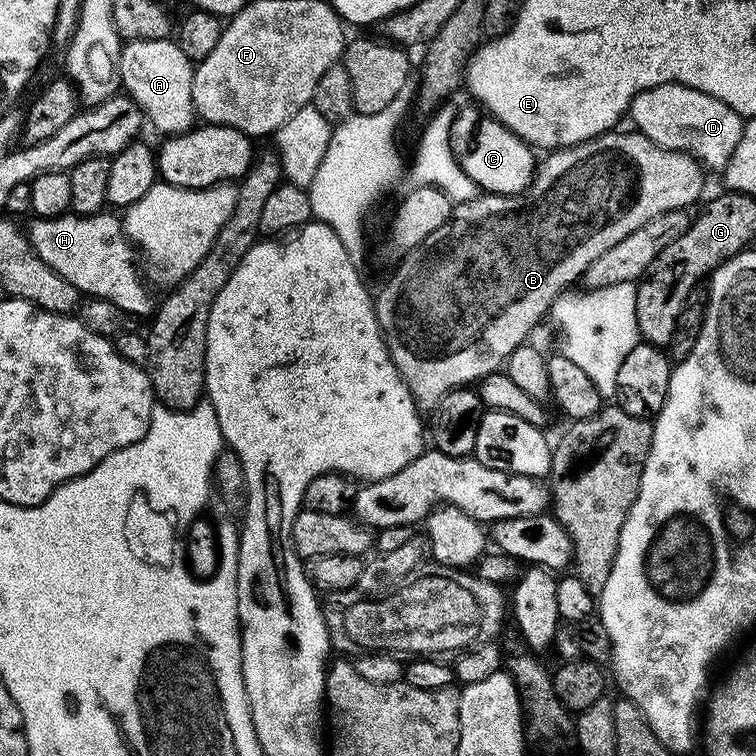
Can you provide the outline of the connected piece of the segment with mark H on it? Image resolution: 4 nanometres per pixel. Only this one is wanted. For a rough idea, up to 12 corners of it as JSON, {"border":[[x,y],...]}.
{"border":[[119,215],[37,216],[32,249],[85,297],[151,317]]}

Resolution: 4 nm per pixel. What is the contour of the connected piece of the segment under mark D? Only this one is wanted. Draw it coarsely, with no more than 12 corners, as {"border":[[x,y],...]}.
{"border":[[685,84],[640,91],[633,127],[723,171],[744,118]]}

